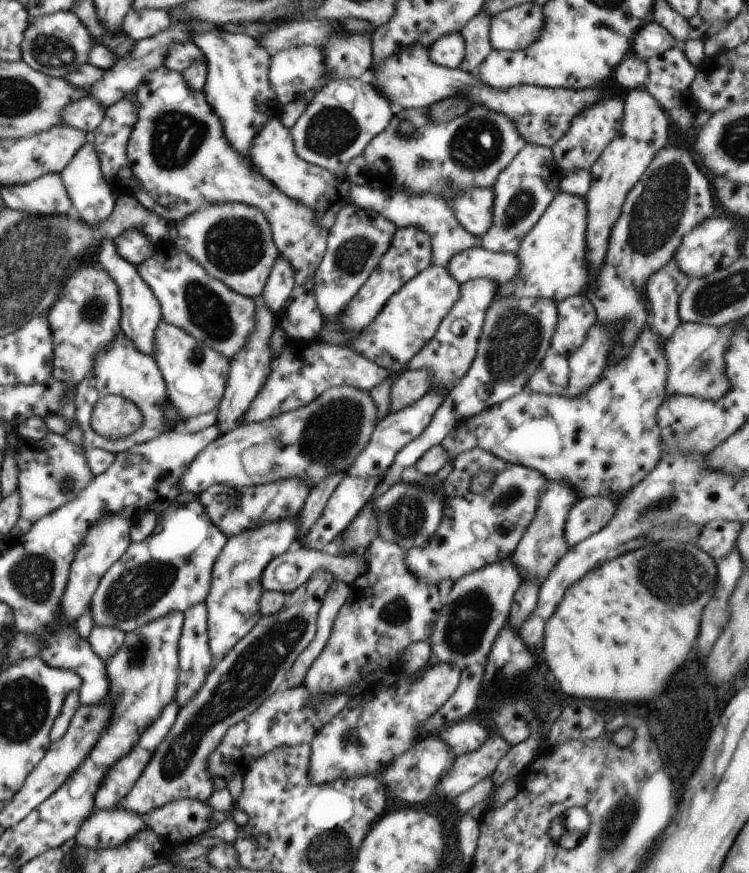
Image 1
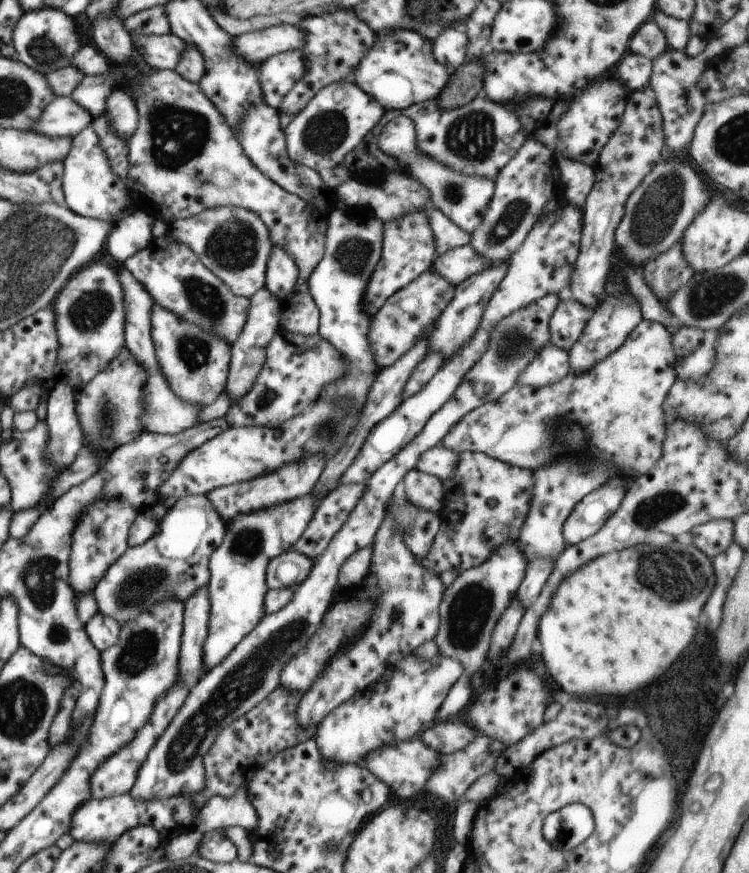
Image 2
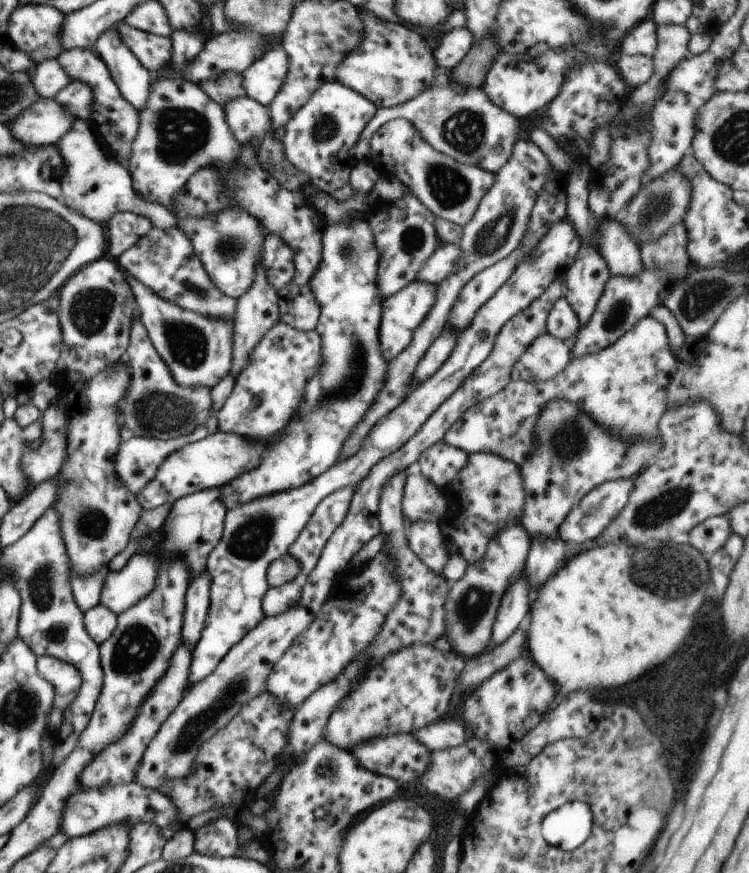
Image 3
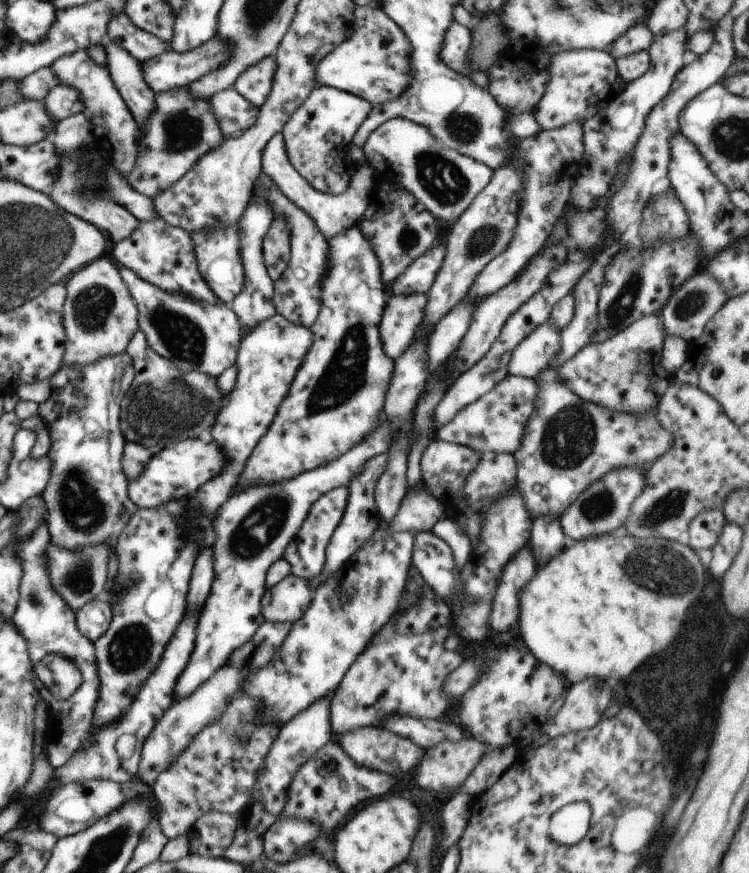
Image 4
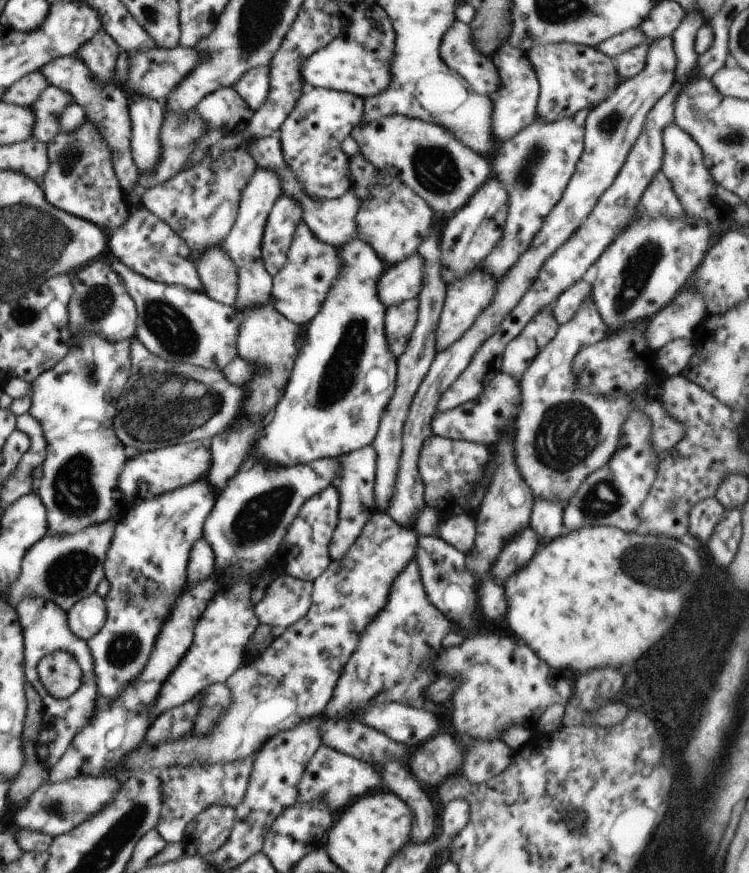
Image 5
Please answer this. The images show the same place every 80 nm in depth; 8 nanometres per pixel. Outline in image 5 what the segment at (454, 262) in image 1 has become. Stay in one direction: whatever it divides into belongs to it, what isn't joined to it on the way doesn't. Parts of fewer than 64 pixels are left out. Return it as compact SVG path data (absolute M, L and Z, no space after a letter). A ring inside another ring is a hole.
M416 252L388 270L380 277L377 291L384 306L389 307L417 298L423 287L425 258Z

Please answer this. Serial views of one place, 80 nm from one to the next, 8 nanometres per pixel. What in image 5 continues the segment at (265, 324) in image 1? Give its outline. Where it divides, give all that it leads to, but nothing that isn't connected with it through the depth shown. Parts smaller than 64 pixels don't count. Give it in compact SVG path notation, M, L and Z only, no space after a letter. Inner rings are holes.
M258 167L251 175L248 186L242 191L239 211L234 226L229 235L223 240L223 249L234 261L238 271L238 292L235 308L238 312L248 311L255 307L263 307L271 302L273 277L268 274L264 266L261 253L261 242L267 220L274 203L281 195L279 176L265 167Z

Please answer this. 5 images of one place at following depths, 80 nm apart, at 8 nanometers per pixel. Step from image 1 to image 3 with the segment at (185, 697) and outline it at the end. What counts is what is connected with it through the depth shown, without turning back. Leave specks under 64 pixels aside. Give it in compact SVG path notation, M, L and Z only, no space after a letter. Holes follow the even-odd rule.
M202 574L189 584L185 594L184 628L182 628L182 642L196 648L200 640L200 630L206 622L206 612L209 607L209 588L211 578L209 574Z

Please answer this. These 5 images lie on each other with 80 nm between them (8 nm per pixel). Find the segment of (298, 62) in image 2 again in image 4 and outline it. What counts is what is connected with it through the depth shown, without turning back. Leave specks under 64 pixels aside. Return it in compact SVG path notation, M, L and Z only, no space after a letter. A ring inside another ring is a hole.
M275 54L268 55L242 72L234 81L232 88L254 106L261 107L267 101L272 90L277 68Z

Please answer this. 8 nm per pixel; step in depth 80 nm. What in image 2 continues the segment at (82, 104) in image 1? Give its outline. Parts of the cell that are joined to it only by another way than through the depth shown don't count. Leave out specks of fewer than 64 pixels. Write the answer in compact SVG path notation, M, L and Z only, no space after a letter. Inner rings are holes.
M58 97L45 108L41 120L33 125L32 131L49 137L73 137L92 126L93 119L91 112L72 97Z

